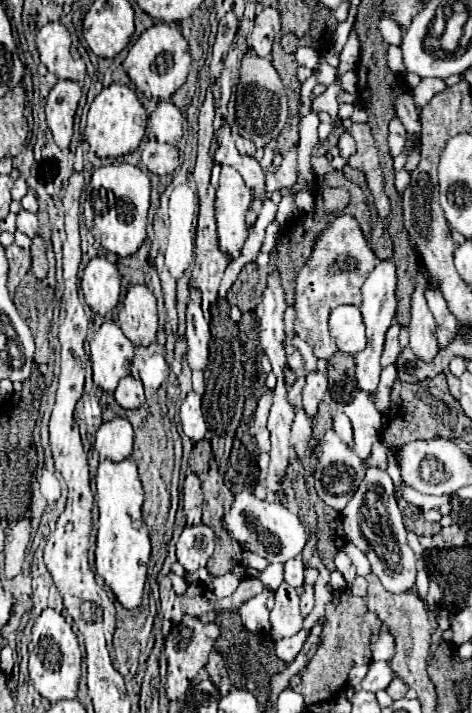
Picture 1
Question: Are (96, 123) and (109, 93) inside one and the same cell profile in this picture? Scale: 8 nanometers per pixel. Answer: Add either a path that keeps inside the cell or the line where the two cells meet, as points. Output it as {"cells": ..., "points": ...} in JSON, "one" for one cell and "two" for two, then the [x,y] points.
{"cells":"one","points":[[116,107]]}

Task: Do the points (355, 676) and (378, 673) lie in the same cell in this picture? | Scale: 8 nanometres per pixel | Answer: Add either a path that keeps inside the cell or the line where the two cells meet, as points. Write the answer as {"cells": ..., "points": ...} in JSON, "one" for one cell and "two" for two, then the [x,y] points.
{"cells":"two","points":[[360,689],[359,686],[361,686],[363,678],[367,676],[370,664]]}

